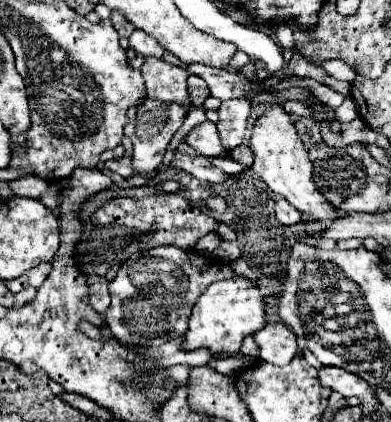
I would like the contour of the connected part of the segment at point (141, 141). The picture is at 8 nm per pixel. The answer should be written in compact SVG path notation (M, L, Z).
M143 100L137 106L137 118L135 126L131 128L131 122L125 126L125 136L133 142L133 158L131 164L139 176L143 176L147 182L155 180L155 169L161 164L161 158L165 154L165 148L175 134L175 130L181 126L185 118L185 110L179 104L167 104L167 102L157 102L157 100Z

